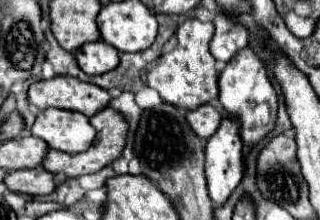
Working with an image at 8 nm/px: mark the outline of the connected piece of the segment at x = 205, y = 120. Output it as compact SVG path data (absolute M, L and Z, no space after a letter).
M211 103L197 107L197 111L187 113L187 123L195 131L195 135L201 139L209 139L215 133L215 129L219 127L221 119L223 119L223 115Z

